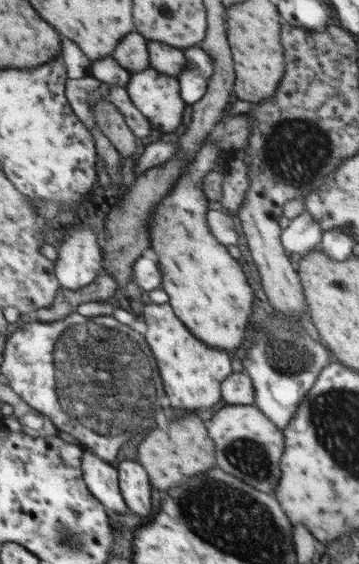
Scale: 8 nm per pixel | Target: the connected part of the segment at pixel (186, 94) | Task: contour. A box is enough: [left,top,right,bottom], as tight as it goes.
[177,45,213,105]

